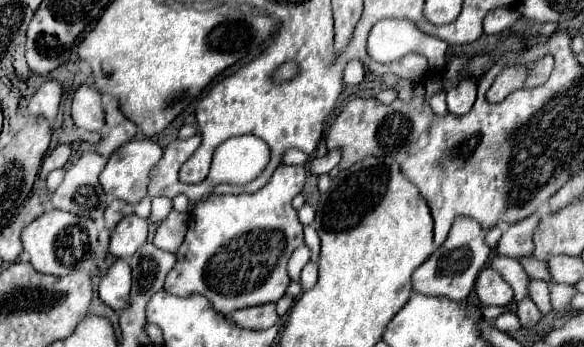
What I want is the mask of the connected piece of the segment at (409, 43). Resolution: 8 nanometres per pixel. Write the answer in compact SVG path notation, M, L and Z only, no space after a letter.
M383 19L371 29L367 51L379 63L391 63L407 53L417 53L427 57L429 67L443 69L447 45L433 35L425 35L409 19Z

